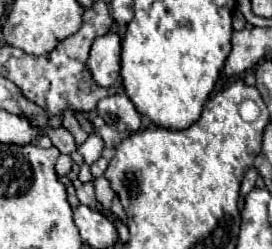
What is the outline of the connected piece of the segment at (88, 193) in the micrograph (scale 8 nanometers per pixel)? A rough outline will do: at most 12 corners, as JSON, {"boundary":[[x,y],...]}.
{"boundary":[[81,185],[77,197],[83,205],[101,211],[93,185]]}

